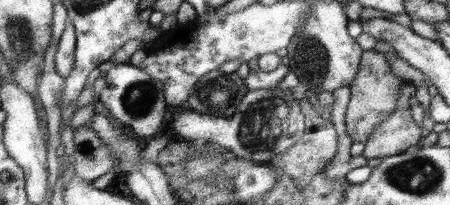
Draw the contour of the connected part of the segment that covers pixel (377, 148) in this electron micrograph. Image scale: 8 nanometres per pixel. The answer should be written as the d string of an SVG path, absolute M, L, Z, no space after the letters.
M411 81L402 86L396 98L396 110L375 126L364 143L363 156L367 160L400 155L413 150L421 141L423 128L413 121L409 102L415 91L416 86Z

